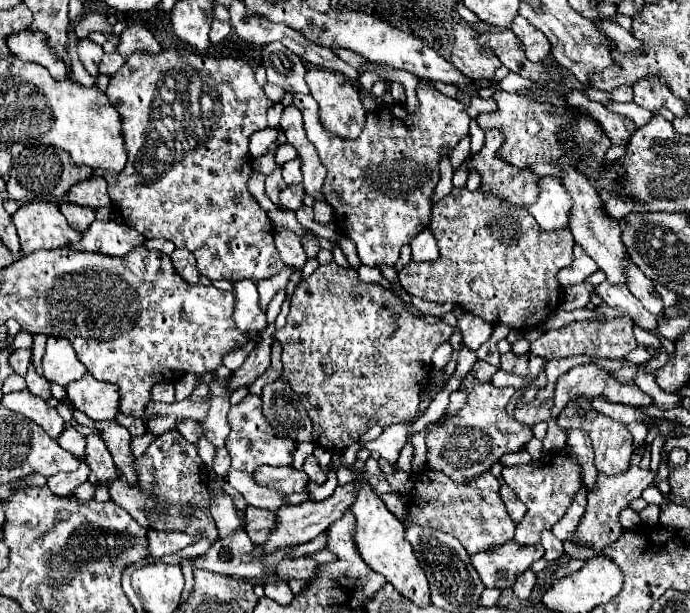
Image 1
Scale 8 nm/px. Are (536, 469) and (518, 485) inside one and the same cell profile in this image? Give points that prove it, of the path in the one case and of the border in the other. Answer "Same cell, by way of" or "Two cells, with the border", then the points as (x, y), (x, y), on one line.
Same cell, by way of (530, 478)

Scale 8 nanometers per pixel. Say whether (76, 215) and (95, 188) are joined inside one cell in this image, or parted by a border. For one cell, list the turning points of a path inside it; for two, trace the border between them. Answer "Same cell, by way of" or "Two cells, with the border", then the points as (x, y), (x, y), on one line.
Two cells, with the border (68, 201), (72, 202), (73, 204), (78, 204), (79, 206), (92, 208), (96, 211)

